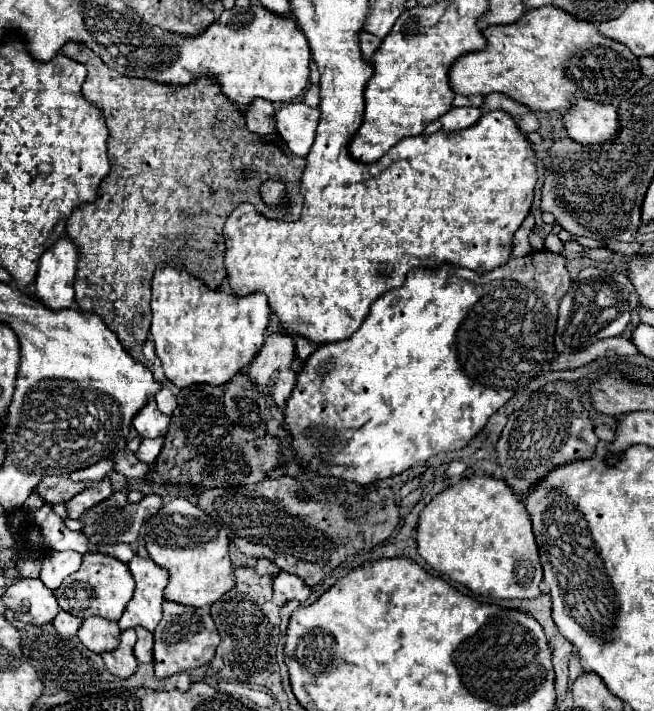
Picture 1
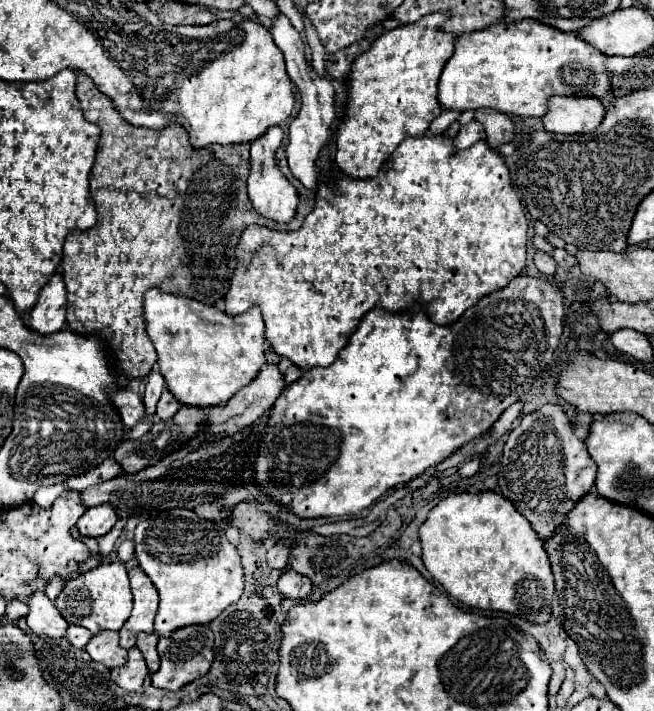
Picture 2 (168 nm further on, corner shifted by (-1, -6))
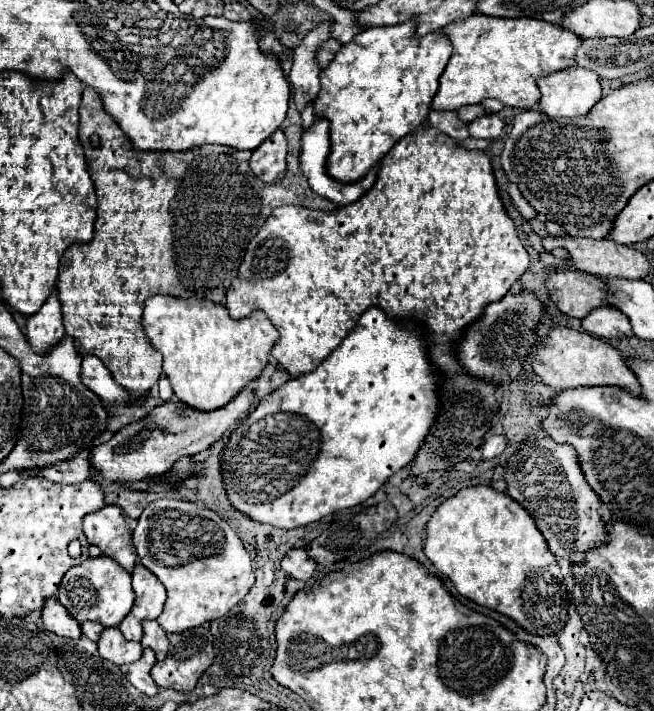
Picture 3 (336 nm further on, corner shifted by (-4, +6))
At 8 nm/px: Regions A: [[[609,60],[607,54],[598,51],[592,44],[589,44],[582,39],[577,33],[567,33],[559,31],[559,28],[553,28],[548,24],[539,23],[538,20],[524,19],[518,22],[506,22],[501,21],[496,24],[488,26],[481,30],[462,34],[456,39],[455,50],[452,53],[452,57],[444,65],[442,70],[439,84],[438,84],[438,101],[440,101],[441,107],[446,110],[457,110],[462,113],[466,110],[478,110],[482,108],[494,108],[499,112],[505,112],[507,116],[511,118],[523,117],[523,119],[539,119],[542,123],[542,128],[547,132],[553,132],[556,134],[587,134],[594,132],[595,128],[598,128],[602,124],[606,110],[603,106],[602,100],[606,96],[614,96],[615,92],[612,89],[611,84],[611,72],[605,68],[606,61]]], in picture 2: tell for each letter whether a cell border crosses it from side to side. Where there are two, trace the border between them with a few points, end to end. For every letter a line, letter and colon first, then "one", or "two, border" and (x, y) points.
A: two, border (601, 101), (593, 96), (554, 95), (547, 102), (545, 113), (539, 119)

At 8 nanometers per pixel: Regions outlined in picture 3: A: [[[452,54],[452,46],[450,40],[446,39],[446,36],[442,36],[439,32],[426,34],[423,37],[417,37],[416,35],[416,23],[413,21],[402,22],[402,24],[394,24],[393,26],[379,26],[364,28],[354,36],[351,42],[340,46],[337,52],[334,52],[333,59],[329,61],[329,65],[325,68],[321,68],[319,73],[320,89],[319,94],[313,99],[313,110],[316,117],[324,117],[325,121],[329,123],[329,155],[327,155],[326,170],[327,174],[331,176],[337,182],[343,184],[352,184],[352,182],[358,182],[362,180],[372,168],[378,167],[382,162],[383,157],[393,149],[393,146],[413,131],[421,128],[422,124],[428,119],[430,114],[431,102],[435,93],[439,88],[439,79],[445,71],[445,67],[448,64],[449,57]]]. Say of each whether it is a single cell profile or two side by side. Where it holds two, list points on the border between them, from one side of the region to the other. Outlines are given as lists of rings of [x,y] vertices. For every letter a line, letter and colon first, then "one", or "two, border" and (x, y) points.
A: one

